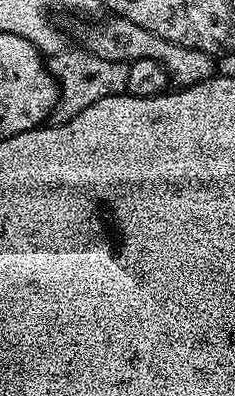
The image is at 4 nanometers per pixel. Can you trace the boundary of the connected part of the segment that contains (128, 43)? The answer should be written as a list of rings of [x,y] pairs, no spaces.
[[[110,18],[107,24],[98,24],[94,29],[88,29],[86,34],[84,48],[85,51],[91,52],[93,56],[123,62],[155,60],[170,75],[171,81],[178,86],[199,84],[202,80],[209,80],[216,72],[216,68],[214,68],[215,57],[209,56],[207,52],[173,44],[121,18]]]

